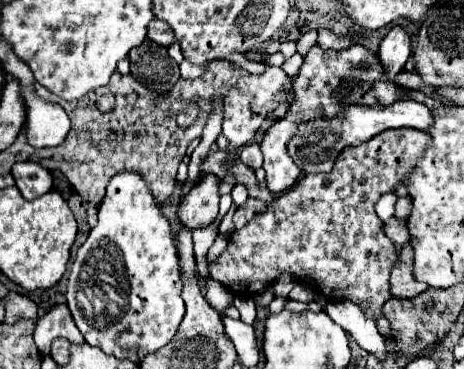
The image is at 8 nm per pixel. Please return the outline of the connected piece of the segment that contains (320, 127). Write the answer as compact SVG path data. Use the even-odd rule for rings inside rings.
M401 99L389 107L383 105L351 105L345 109L341 115L331 117L331 119L315 119L309 123L299 125L295 137L289 141L289 155L291 159L303 169L305 173L325 173L331 171L337 155L351 145L359 145L377 133L385 129L395 129L395 127L415 127L415 129L427 129L433 123L433 113L427 105L417 103L413 99Z

